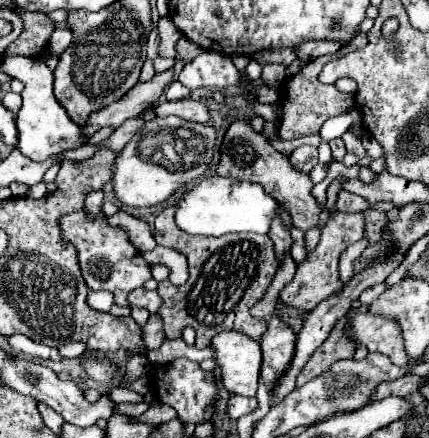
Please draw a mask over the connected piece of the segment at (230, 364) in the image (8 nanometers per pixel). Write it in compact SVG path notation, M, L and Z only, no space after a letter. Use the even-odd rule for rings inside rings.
M220 332L212 338L208 348L216 354L216 364L220 366L222 384L230 394L242 394L242 396L256 396L256 384L260 380L260 344L244 334L236 332Z

